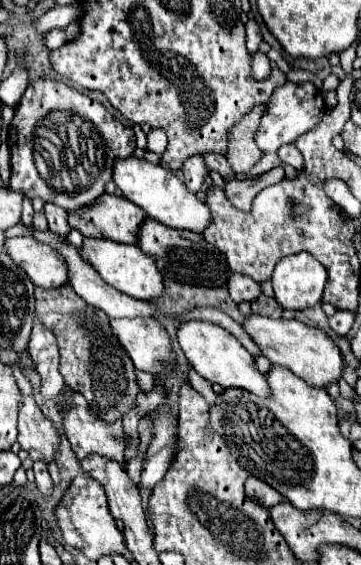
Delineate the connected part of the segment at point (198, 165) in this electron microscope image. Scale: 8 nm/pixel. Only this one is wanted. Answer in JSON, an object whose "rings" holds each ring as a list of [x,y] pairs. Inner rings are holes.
{"rings":[[[192,155],[184,161],[182,165],[182,181],[184,185],[192,191],[192,193],[198,193],[202,189],[202,181],[204,177],[208,175],[208,167],[204,163],[204,159],[200,155]]]}

